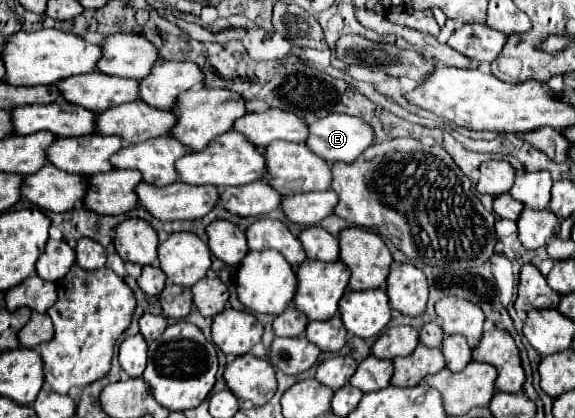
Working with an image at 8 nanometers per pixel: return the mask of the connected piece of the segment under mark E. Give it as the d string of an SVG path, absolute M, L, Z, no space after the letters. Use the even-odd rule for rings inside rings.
M333 113L309 125L307 147L327 163L353 163L373 143L373 127L353 115Z

